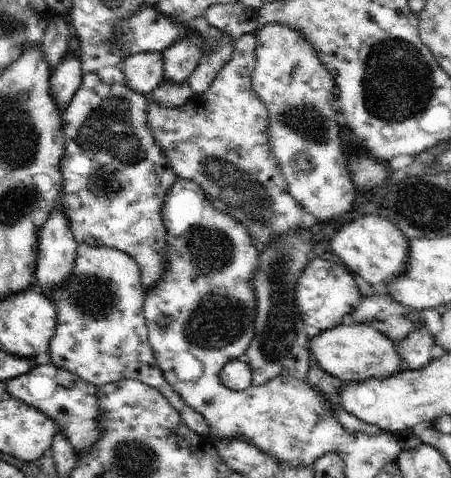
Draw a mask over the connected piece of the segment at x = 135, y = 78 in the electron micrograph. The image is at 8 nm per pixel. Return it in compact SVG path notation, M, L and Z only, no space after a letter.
M162 51L131 54L124 61L122 71L132 91L148 96L164 79L164 55Z

